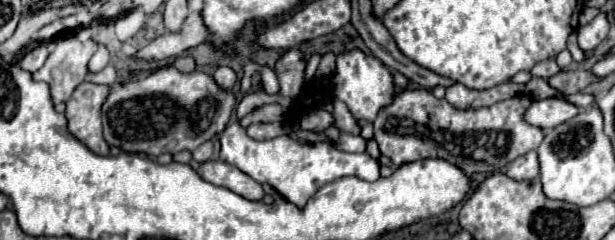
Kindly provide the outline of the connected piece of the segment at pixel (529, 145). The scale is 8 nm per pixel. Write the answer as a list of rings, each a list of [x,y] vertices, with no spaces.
[[[405,88],[395,94],[391,106],[383,106],[373,122],[373,136],[383,156],[395,166],[419,158],[443,158],[467,174],[499,172],[511,160],[535,150],[541,140],[541,128],[523,122],[523,112],[529,108],[531,96],[519,94],[515,98],[497,102],[487,108],[459,110],[445,98],[439,100],[425,88]]]

